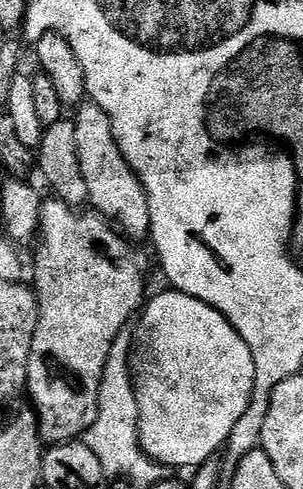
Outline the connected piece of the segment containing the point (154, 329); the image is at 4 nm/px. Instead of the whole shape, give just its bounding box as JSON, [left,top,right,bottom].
[131,290,255,470]

